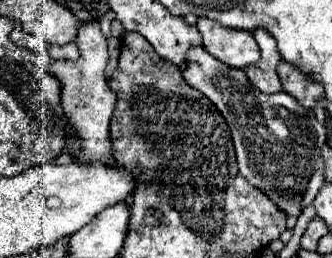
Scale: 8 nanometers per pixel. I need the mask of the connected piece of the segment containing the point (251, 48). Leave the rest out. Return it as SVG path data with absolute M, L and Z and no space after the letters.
M208 17L198 19L198 31L202 33L204 49L230 67L246 69L260 59L260 49L248 31L222 29L220 23L214 23Z

